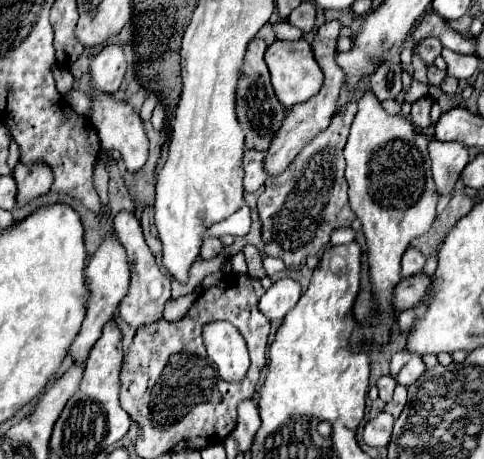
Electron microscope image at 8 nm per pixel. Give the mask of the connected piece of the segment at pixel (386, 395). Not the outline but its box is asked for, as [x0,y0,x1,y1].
[378,375,396,403]

